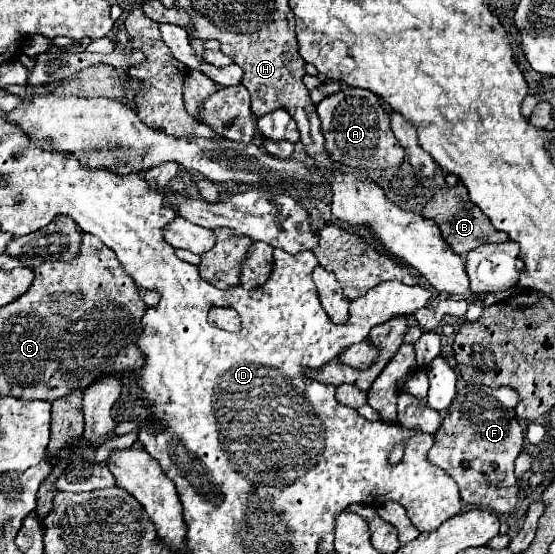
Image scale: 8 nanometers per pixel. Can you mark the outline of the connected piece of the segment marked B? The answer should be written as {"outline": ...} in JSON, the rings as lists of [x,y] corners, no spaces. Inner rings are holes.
{"outline":[[[457,183],[455,187],[445,187],[445,189],[439,189],[429,201],[427,205],[423,207],[423,215],[427,219],[433,219],[441,233],[443,233],[443,239],[451,245],[451,249],[459,255],[465,255],[467,251],[475,249],[477,245],[483,245],[483,243],[503,243],[509,239],[507,233],[503,231],[497,231],[491,221],[483,215],[483,211],[473,205],[469,201],[469,195],[467,195],[467,189],[463,183]]]}

